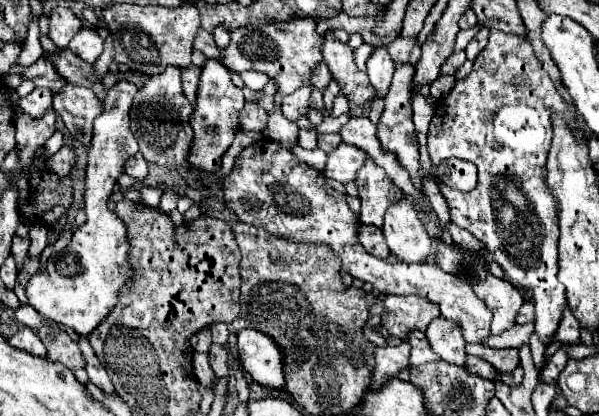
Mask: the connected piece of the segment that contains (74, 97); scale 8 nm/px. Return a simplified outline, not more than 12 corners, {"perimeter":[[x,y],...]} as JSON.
{"perimeter":[[66,81],[54,111],[72,137],[90,147],[102,103],[88,87]]}

